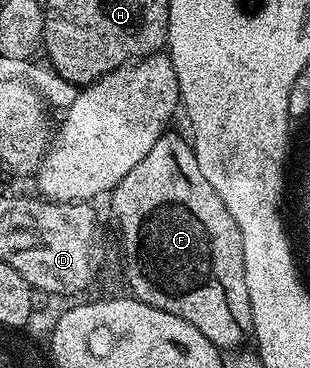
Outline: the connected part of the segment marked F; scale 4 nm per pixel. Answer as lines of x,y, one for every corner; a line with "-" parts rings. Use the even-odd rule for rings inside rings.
173,130
167,131
158,139
156,146
152,146
152,150
148,150
148,154
144,158
140,158
138,165
132,166
132,170
128,170
128,174
124,174
124,178
120,178
120,182
114,187
113,192
109,193
109,200
110,208
114,211
115,218
118,219
118,232
122,235
122,260
126,263
126,284
130,287
129,295
148,306
156,306
168,314
176,314
176,318
184,318
184,322
192,322
192,326
196,326
196,330
200,330
200,334
204,334
204,338
208,338
208,342
212,342
219,350
241,349
245,345
242,343
245,340
249,341
254,334
252,306
244,278
244,246
240,238
240,230
236,226
232,214
228,214
228,206
224,206
224,202
220,202
220,194
216,194
216,190
212,190
212,186
208,186
208,178
204,178
204,173
200,171
200,162
196,162
196,154
191,141
187,137
185,140
184,137
177,136

